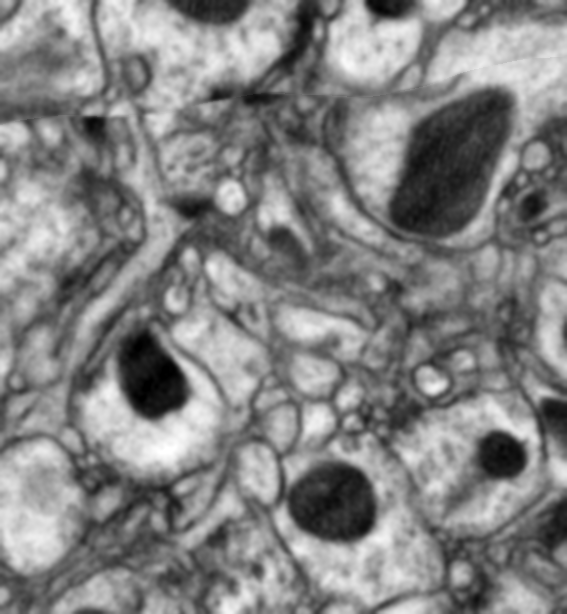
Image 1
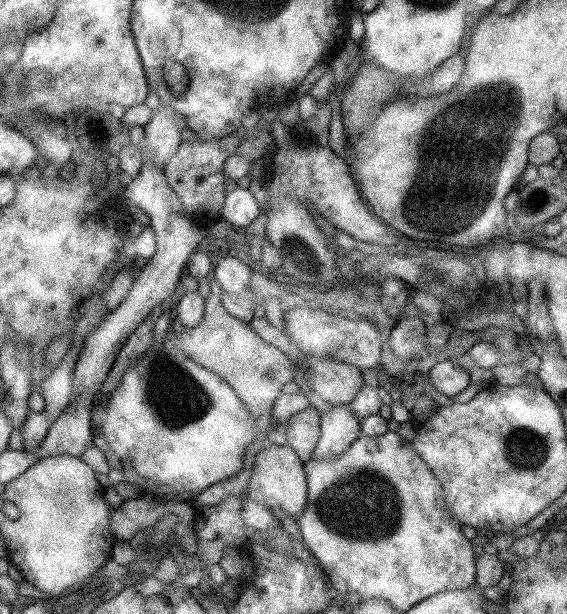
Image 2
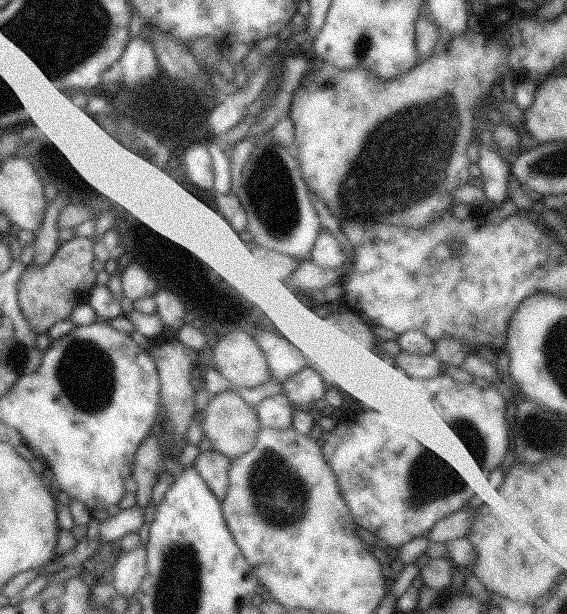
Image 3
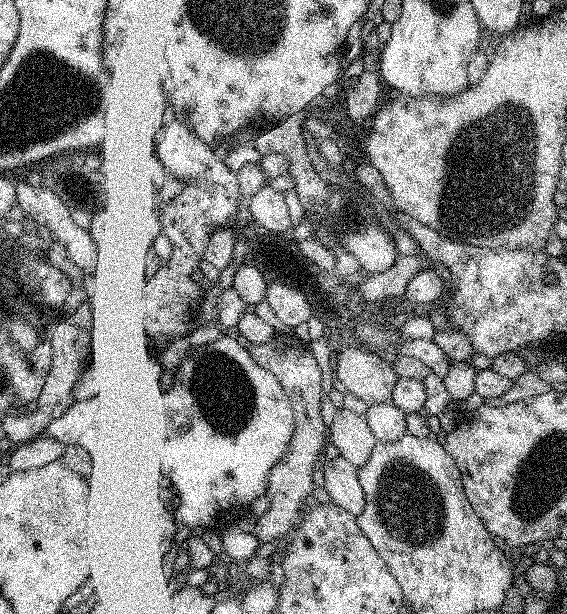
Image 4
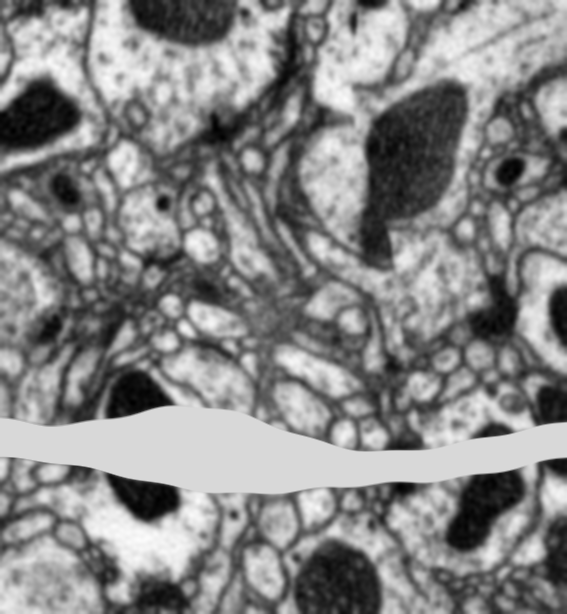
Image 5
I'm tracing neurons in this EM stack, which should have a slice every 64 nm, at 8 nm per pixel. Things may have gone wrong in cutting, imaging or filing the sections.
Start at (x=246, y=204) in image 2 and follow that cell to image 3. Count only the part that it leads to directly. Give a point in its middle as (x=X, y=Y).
(x=197, y=164)

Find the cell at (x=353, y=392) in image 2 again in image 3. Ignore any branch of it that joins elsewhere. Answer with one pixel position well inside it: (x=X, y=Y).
(x=237, y=358)

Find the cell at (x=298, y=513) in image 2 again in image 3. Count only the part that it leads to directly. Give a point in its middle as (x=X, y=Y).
(x=213, y=469)

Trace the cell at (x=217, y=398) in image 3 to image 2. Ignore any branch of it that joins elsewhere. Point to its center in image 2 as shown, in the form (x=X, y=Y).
(x=303, y=430)

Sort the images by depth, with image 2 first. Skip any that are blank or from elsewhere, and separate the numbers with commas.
2, 1, 5, 4, 3

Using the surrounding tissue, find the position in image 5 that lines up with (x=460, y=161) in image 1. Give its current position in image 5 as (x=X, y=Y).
(x=425, y=146)

